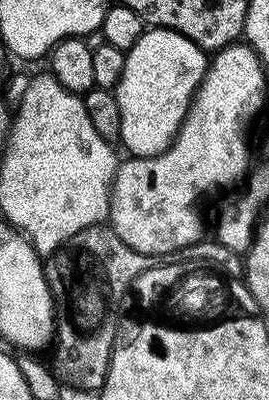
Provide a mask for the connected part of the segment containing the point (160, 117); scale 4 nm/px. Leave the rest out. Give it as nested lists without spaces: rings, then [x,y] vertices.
[[[148,30],[137,41],[137,45],[127,52],[125,61],[125,77],[121,77],[118,89],[119,104],[121,105],[122,146],[127,146],[127,155],[137,159],[148,159],[165,153],[174,145],[187,114],[191,111],[191,103],[203,79],[207,76],[209,66],[208,52],[202,51],[193,41],[181,37],[175,31]]]

